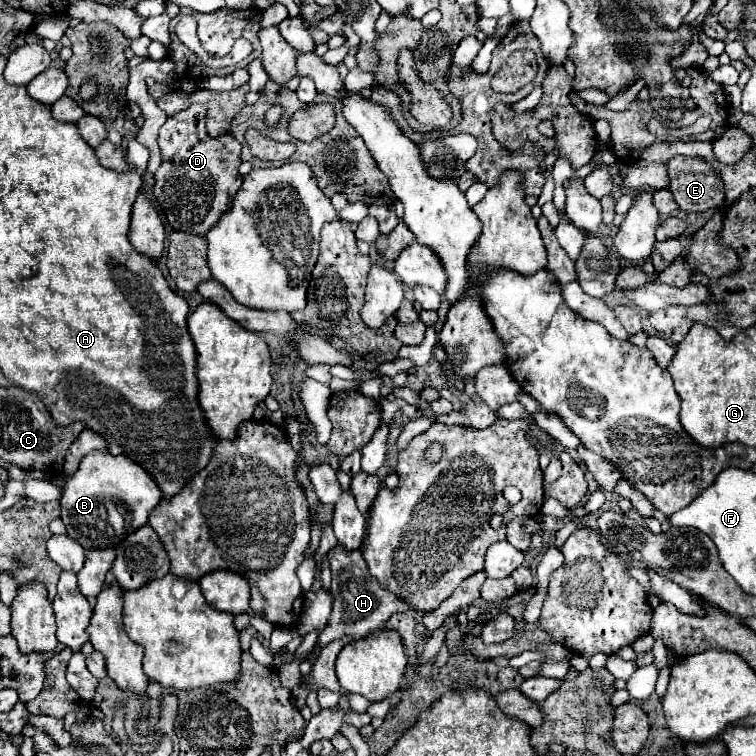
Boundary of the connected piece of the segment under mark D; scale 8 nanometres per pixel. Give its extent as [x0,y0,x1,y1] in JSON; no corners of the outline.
[153,104,241,236]

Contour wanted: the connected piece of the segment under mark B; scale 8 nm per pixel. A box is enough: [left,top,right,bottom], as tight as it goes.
[61,452,163,550]

